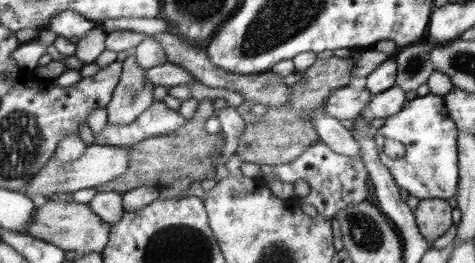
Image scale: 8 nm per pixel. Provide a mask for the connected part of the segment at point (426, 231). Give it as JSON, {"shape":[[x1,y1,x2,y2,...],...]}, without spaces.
{"shape":[[440,198,420,200,420,204,414,210,414,216,419,231,431,245,454,222,452,206,448,204,448,201]]}

